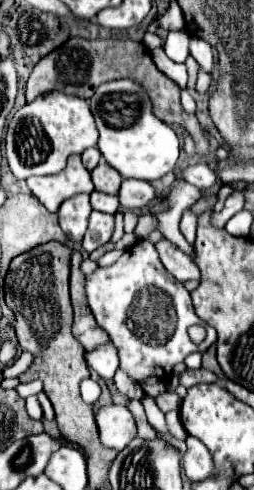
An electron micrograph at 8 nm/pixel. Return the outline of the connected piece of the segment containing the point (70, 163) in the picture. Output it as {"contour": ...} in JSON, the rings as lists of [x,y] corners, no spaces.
{"contour":[[[69,156],[65,170],[59,174],[27,178],[27,186],[49,212],[57,212],[67,198],[93,192],[93,182],[89,170],[81,164],[81,156]]]}

